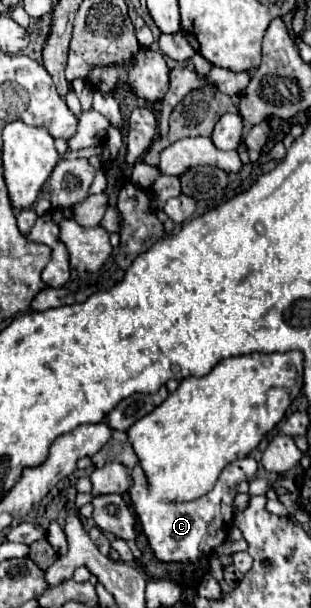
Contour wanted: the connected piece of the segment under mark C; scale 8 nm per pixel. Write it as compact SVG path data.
M244 457L244 459L236 459L230 465L224 467L224 471L220 473L216 485L212 491L208 491L204 497L198 497L194 501L184 501L184 503L168 503L168 501L158 501L156 497L150 495L148 491L148 481L146 475L142 471L140 465L136 465L132 469L132 477L134 477L134 485L130 487L130 497L134 503L134 511L142 523L142 529L148 537L148 543L156 555L158 561L170 563L170 561L196 561L200 557L200 545L206 537L208 525L212 523L216 509L220 509L220 503L224 501L234 501L236 497L236 487L240 481L252 479L256 475L256 461L252 457Z

